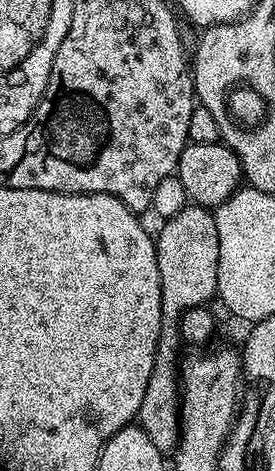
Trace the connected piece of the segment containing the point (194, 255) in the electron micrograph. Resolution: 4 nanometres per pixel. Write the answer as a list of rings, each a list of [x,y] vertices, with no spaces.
[[[188,203],[177,214],[162,221],[163,229],[154,237],[157,254],[157,270],[161,278],[161,334],[157,338],[157,354],[153,358],[153,374],[149,374],[149,386],[145,386],[145,398],[141,398],[141,410],[137,417],[138,427],[149,434],[153,446],[164,454],[174,453],[179,445],[179,402],[181,399],[181,341],[179,323],[183,315],[194,308],[210,305],[217,296],[217,258],[219,257],[219,239],[214,211],[200,208],[198,204]]]

